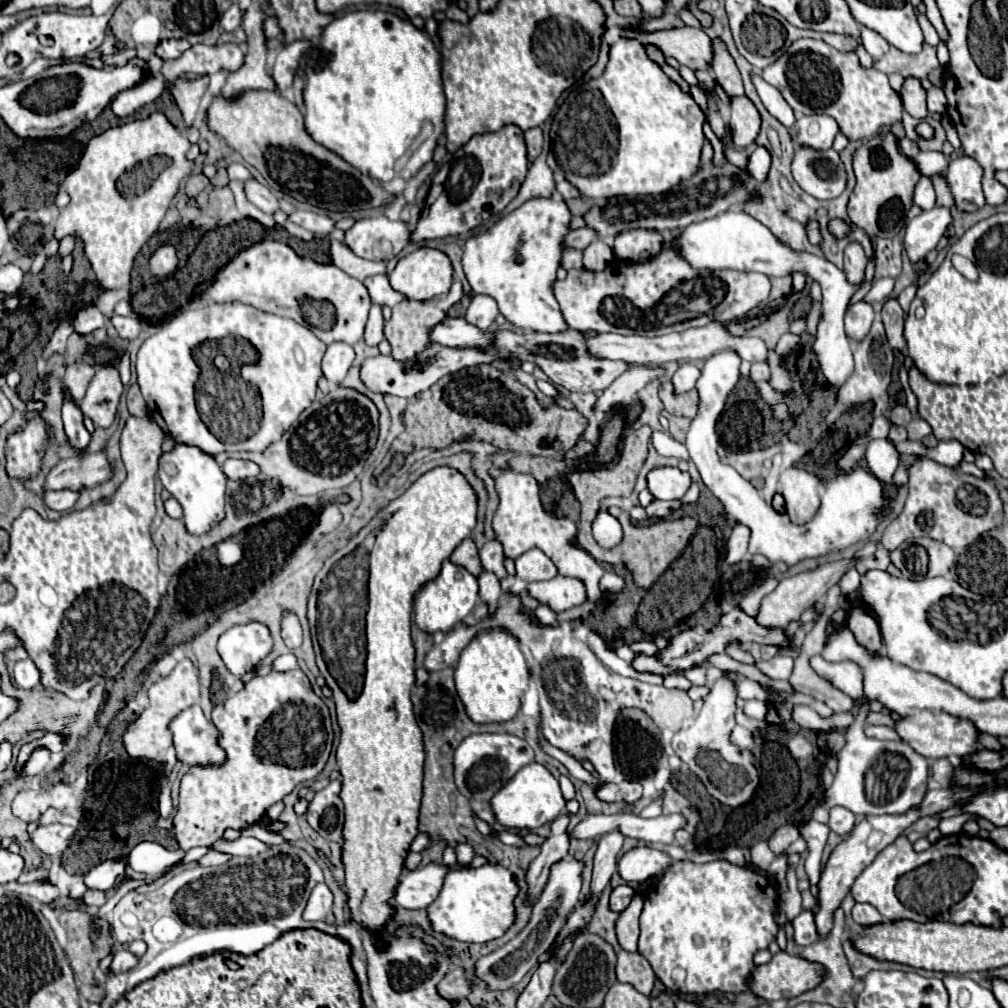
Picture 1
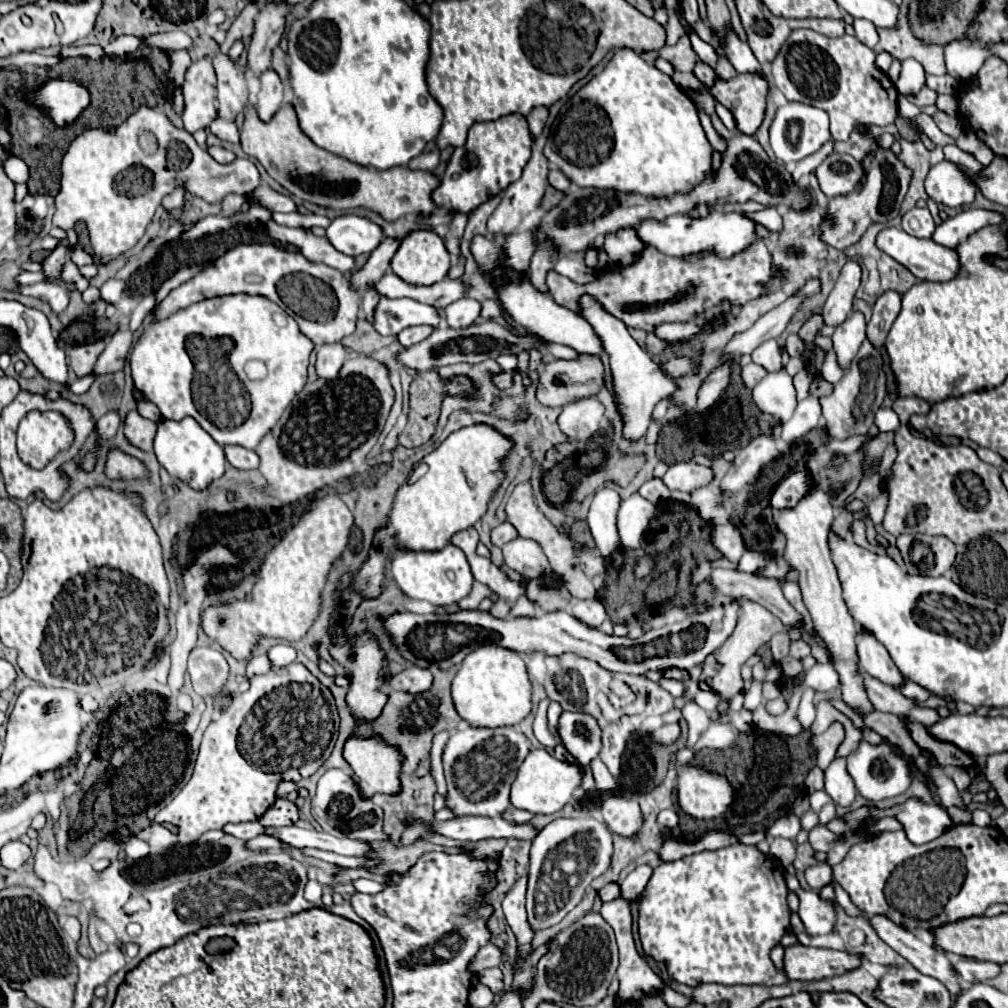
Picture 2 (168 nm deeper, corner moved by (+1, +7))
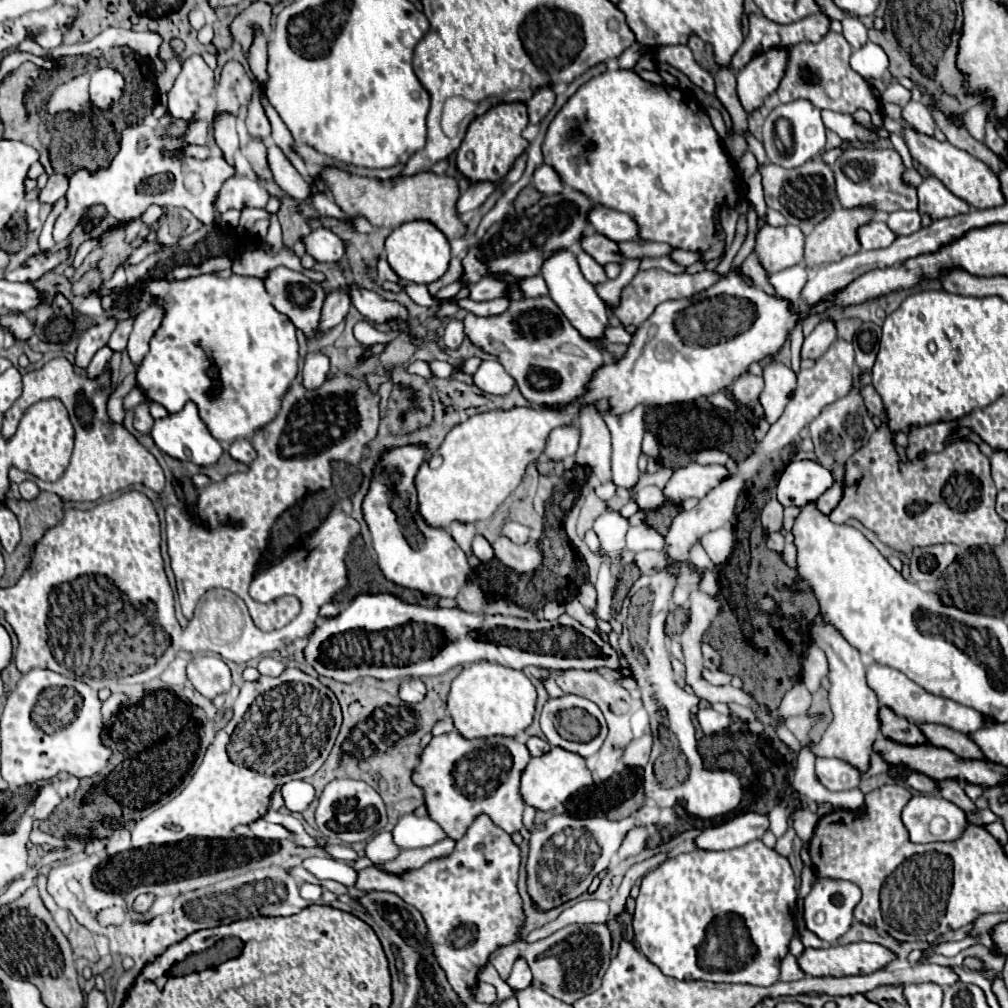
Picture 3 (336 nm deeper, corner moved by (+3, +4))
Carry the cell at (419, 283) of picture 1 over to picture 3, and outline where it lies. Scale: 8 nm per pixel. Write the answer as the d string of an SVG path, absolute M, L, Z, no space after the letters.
M410 221L396 227L386 239L386 259L392 271L408 283L432 283L438 281L450 263L450 243L444 233L430 221Z

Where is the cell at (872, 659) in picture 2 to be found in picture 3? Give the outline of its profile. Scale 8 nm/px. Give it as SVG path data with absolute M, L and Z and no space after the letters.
M874 663L874 665L868 667L866 677L868 677L870 689L878 695L880 705L890 707L896 715L900 715L900 717L904 717L904 719L910 719L914 725L940 723L940 725L946 725L946 727L950 727L950 729L954 729L954 731L968 733L968 735L986 725L984 715L982 715L980 711L974 711L972 707L960 705L960 703L956 703L956 701L952 701L952 699L932 695L932 693L928 693L926 689L922 689L920 685L916 685L912 679L908 679L904 673L892 669L892 667Z

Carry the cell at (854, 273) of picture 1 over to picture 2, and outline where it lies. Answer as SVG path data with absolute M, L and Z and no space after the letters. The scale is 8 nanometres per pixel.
M848 260L844 264L844 268L840 270L840 276L834 284L834 290L830 292L830 296L822 308L822 316L824 316L826 324L838 326L848 318L856 290L860 286L860 278L862 278L860 264L856 260Z

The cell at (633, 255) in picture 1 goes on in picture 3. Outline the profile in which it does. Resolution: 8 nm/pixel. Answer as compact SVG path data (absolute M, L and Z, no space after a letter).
M592 233L592 235L582 237L582 243L580 245L600 265L606 265L606 263L612 263L612 261L616 261L616 263L622 261L622 255L618 251L618 245L614 241L610 241L610 239L606 239L600 233Z

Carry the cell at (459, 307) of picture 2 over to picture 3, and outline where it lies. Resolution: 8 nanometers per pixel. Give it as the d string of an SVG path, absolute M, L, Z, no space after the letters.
M450 321L442 333L442 341L444 341L444 347L448 349L458 349L464 341L464 329L462 329L462 321Z

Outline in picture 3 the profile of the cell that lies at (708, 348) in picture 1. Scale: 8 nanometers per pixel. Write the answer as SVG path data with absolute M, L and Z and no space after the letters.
M772 361L764 367L764 381L766 387L760 395L760 403L766 413L768 423L776 423L790 401L790 393L796 389L796 375L790 367Z

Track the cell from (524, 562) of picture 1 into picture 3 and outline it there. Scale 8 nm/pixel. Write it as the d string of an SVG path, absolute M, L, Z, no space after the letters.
M500 535L492 543L492 549L494 549L494 555L504 565L508 565L510 569L514 569L518 573L532 573L542 561L542 555L538 549L532 549L528 545L518 545L518 543L506 539L504 535Z

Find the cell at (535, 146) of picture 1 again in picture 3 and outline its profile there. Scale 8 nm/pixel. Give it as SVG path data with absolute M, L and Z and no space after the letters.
M540 87L526 105L528 105L530 123L542 121L542 117L544 117L544 115L550 111L550 107L554 105L554 91L552 91L552 87Z

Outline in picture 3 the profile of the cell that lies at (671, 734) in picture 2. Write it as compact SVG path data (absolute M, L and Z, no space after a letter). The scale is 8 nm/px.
M646 733L638 739L632 739L626 749L624 749L624 755L622 755L622 763L626 767L644 767L648 763L648 755L650 755L650 747L652 747L652 735Z

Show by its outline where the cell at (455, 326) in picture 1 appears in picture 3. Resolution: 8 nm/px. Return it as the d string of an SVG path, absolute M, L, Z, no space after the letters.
M358 283L350 285L350 299L352 305L372 323L388 323L390 319L406 319L408 311L400 303L392 303L382 299L376 291L364 289Z

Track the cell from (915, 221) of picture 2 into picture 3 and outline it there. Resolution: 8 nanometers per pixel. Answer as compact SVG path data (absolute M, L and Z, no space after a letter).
M898 210L888 215L886 225L896 233L896 235L912 235L914 231L920 229L920 215L918 211Z

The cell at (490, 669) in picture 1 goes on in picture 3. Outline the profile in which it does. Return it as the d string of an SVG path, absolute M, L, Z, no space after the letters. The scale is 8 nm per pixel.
M478 661L462 669L462 673L452 681L448 695L448 713L454 727L464 739L478 737L518 737L534 719L536 689L530 679L516 669L502 667L500 663Z

